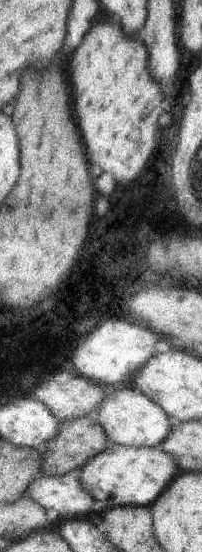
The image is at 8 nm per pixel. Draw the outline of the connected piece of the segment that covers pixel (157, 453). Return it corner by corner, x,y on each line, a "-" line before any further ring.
109,444
102,453
90,457
90,461
78,469
78,481
82,481
82,489
88,491
88,495
102,508
151,505
179,473
174,457
158,447

